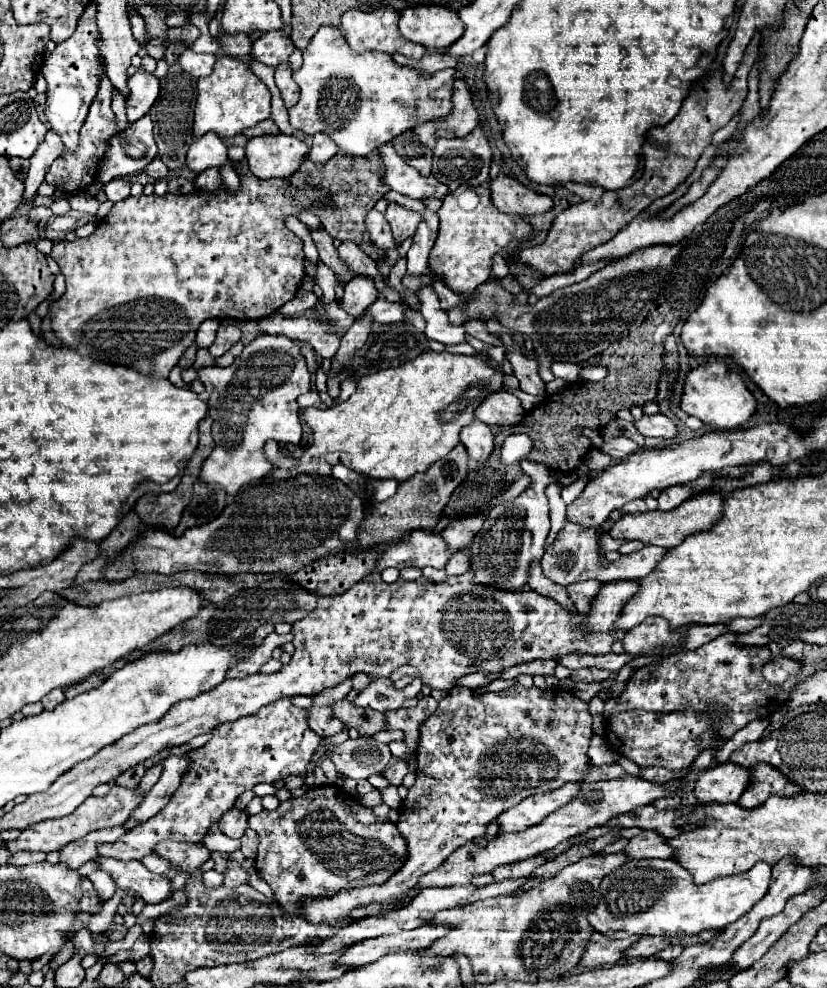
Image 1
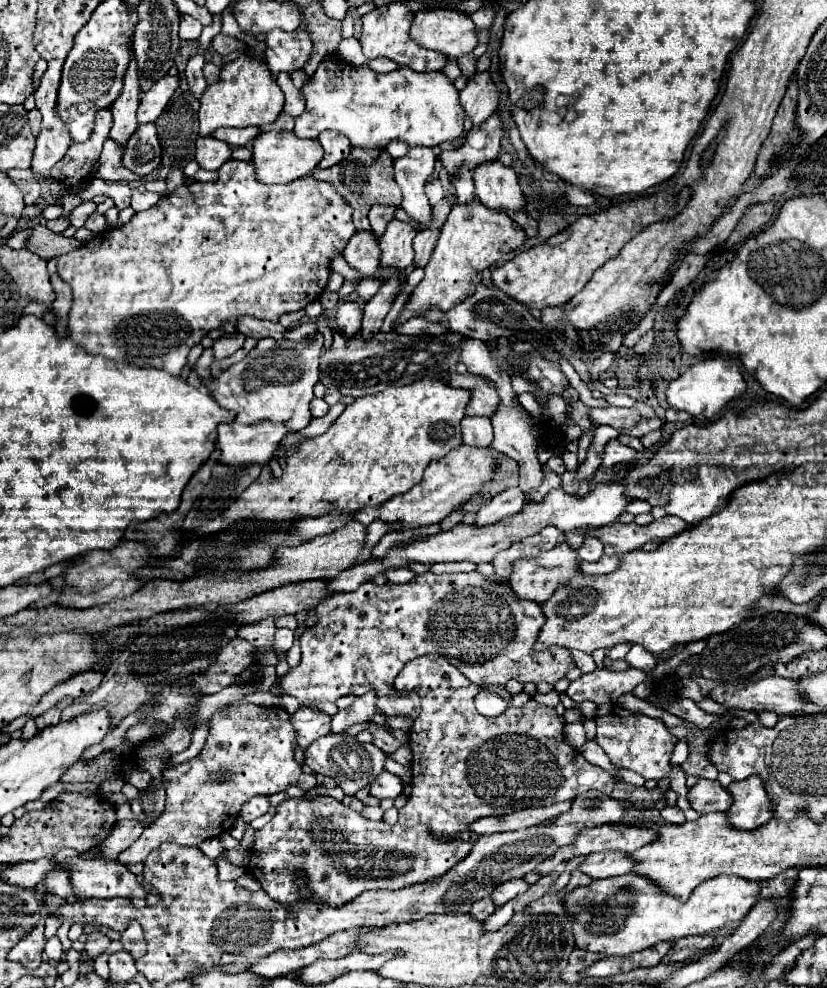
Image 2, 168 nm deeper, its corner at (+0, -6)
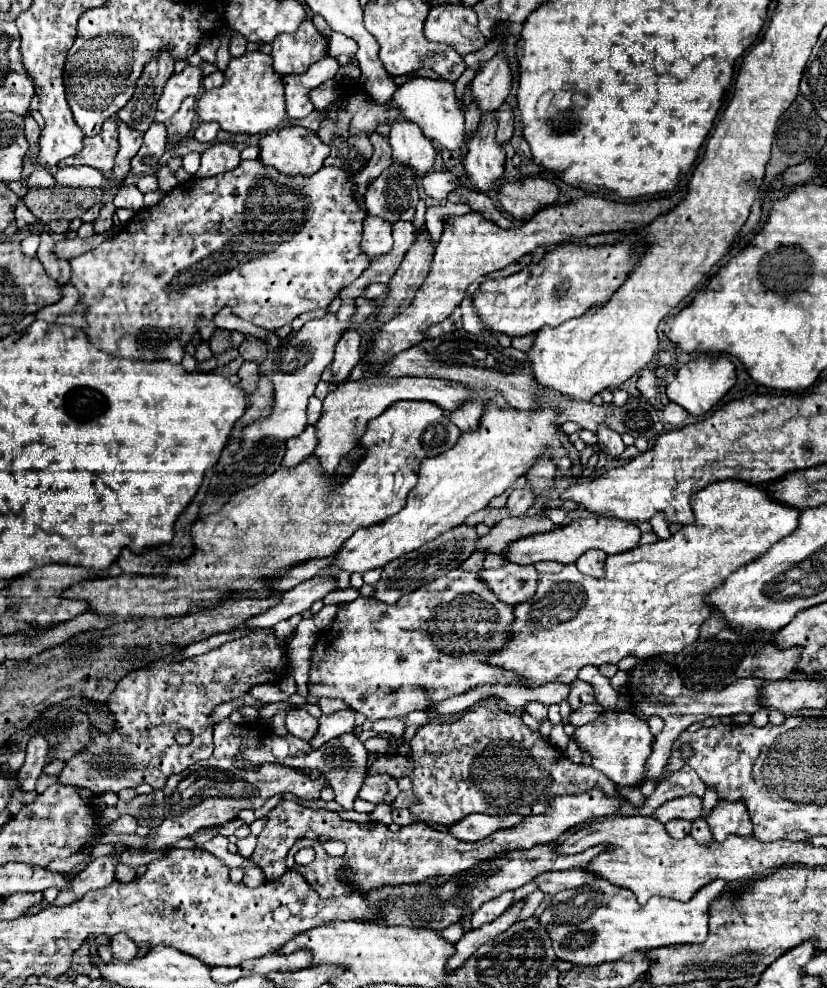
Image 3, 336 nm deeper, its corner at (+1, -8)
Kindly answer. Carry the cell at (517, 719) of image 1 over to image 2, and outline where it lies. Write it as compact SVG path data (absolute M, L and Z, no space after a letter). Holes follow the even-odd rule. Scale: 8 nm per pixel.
M423 655L409 661L397 675L395 687L417 691L421 697L421 713L409 731L413 781L411 795L405 807L399 809L401 827L425 825L433 831L433 835L437 835L437 839L459 839L461 833L481 817L507 815L509 811L543 807L557 801L573 801L577 795L591 789L609 795L615 785L615 777L609 771L591 765L565 741L567 721L555 711L555 707L539 705L533 699L529 699L523 707L515 707L511 705L511 695L503 687L487 687L487 691L495 691L501 699L505 699L509 707L497 717L485 717L473 703L475 695L481 693L483 687L467 683L467 679L441 655Z

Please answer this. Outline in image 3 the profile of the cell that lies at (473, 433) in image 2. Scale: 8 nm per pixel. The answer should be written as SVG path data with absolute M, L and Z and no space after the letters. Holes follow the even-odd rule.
M464 401L460 405L460 409L450 413L450 421L462 433L468 433L468 431L476 429L478 423L480 423L480 417L482 417L482 403L480 401Z

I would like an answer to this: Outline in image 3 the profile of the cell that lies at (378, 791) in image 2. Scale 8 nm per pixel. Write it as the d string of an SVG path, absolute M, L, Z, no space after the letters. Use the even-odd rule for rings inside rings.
M376 773L376 775L368 775L364 779L364 785L358 793L360 799L370 801L374 805L378 803L392 803L398 797L398 781L386 773Z

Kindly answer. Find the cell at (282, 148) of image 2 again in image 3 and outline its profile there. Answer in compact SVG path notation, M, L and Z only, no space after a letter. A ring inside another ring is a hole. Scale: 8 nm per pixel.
M282 127L260 139L260 159L286 175L314 175L330 149L304 127Z

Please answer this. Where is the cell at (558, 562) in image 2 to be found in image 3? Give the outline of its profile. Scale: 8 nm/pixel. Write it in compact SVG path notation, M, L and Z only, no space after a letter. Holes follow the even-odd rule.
M506 563L498 569L480 571L478 579L484 581L500 601L508 605L518 605L534 595L538 585L538 571L534 569L534 565Z

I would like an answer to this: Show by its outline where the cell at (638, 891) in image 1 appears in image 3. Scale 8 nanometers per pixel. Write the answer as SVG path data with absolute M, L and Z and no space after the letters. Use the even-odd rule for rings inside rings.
M596 879L588 885L582 885L580 889L566 889L556 893L538 921L548 929L548 937L558 959L578 967L590 967L620 959L632 951L650 951L656 947L682 943L704 943L708 935L710 901L724 893L724 885L726 883L720 879L712 881L686 903L652 897L642 907L628 889L614 887L604 879Z

